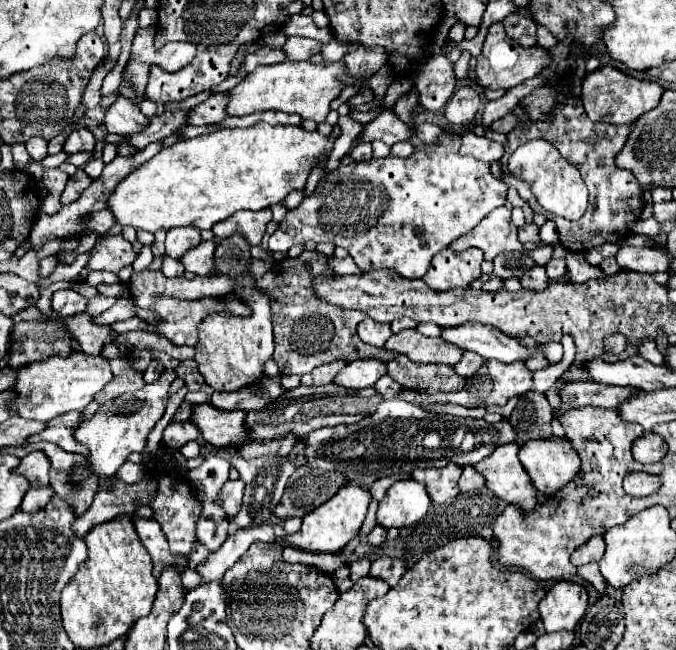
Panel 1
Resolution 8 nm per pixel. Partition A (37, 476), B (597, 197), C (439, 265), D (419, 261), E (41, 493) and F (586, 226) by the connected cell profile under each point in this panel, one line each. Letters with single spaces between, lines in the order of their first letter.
A
B F
C
D
E

